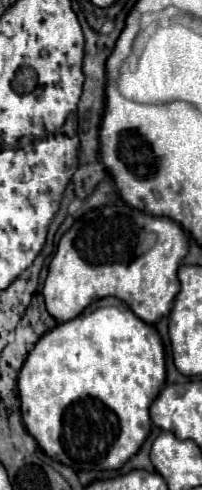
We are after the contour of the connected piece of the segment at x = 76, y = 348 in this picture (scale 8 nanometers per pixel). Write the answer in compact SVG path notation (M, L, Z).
M102 298L80 316L46 332L28 354L18 378L22 420L50 458L74 468L76 472L116 470L134 456L146 440L152 428L148 408L158 396L164 378L164 346L156 328L142 322L122 300Z

